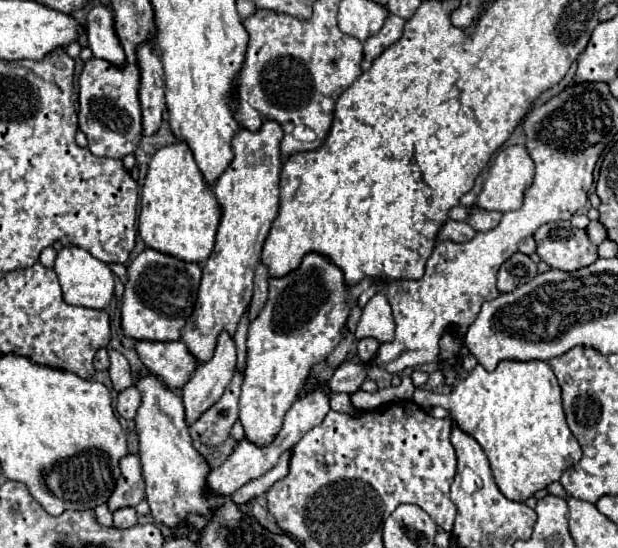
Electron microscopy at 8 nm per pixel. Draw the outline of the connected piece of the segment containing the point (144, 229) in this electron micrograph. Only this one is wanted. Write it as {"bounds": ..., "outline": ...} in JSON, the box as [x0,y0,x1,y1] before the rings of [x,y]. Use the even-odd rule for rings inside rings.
{"bounds":[139,142,221,262],"outline":[[[175,142],[159,148],[145,176],[141,188],[139,236],[147,248],[165,252],[185,262],[205,262],[215,246],[215,234],[221,222],[221,206],[205,182],[203,172],[195,164],[193,152],[187,142]]]}

